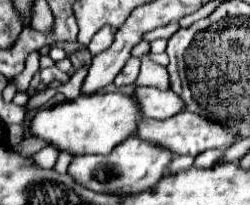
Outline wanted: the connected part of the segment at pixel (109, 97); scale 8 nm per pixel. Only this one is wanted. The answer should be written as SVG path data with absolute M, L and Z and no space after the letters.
M119 91L95 93L93 97L79 95L75 101L65 101L61 105L55 105L53 109L39 111L31 121L31 133L35 137L51 141L53 147L65 153L107 155L115 145L123 143L127 137L131 137L137 131L137 125L141 119L143 119L143 113L135 95L125 95Z

